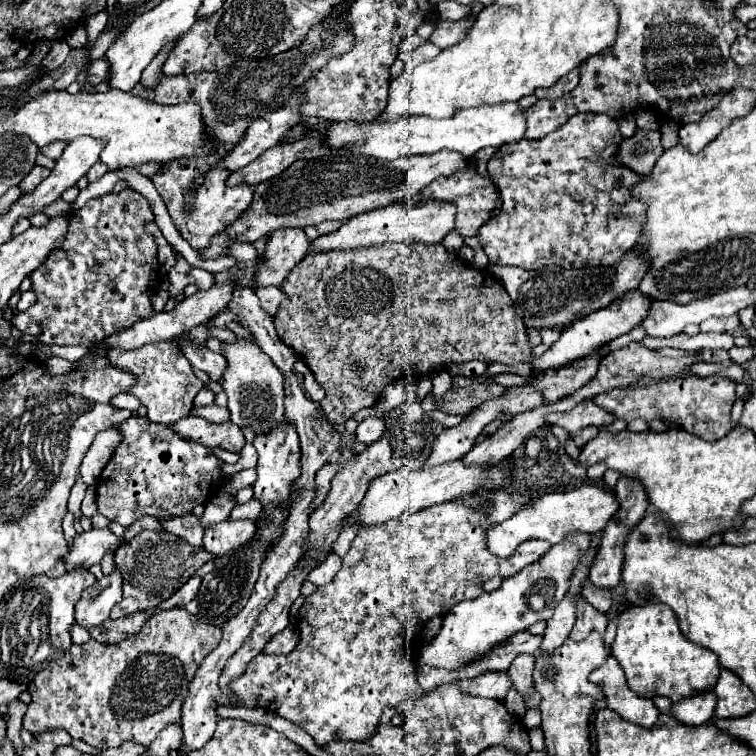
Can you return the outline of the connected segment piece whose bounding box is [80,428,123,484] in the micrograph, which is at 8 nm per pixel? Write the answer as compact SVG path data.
M115 428L98 432L98 436L94 438L94 442L92 442L90 450L86 452L84 462L80 466L80 474L82 474L84 484L94 484L98 480L100 470L112 458L112 454L114 454L114 450L122 438L121 433Z

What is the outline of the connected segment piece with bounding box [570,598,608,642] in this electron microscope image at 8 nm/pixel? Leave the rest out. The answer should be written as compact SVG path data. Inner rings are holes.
M584 598L578 602L578 620L572 628L572 634L570 638L574 642L580 642L586 638L586 634L590 636L590 632L600 632L604 634L606 632L606 626L608 626L608 618L604 614L600 614L594 606L590 606Z

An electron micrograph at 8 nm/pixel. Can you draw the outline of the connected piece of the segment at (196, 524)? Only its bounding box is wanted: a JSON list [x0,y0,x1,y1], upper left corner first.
[160,514,204,546]

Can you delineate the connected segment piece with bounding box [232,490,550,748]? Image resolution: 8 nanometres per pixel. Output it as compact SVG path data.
M490 490L484 494L488 496L468 494L460 502L452 500L414 514L402 514L382 526L362 526L332 582L318 586L300 606L298 646L288 656L258 654L252 658L246 674L234 680L232 690L244 700L242 706L276 712L278 716L298 724L314 738L318 748L324 748L336 740L346 742L372 736L386 706L398 706L406 698L420 698L424 690L416 682L416 668L412 668L410 658L402 658L406 626L422 626L430 620L430 614L446 616L454 604L496 590L504 578L510 578L524 566L536 562L550 548L548 542L526 540L510 558L498 558L496 568L496 556L486 546L486 532L490 526L516 514L516 508L532 504L532 494L510 494L504 490Z

